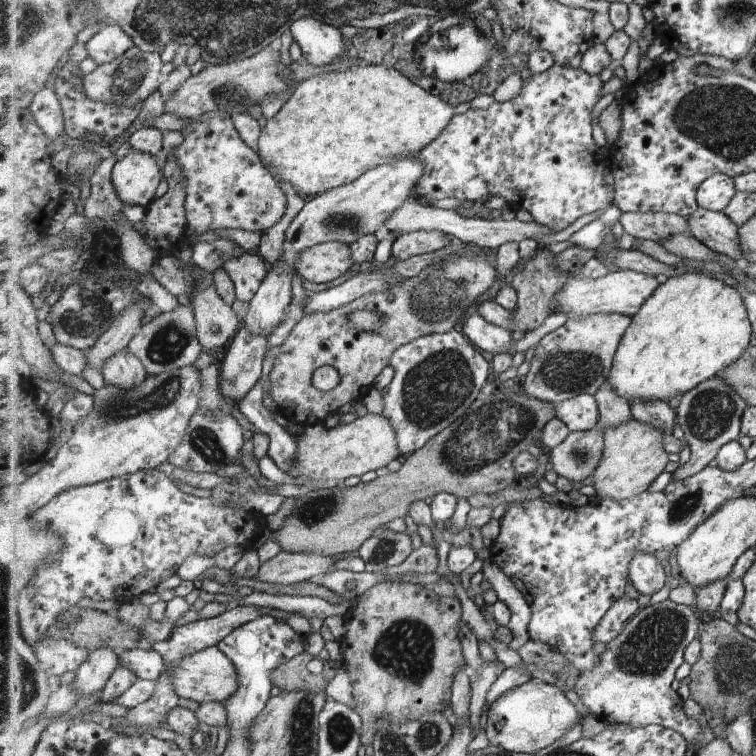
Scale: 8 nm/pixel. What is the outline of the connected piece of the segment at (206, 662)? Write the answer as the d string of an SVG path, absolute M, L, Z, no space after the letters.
M217 645L183 658L181 664L177 664L175 668L171 667L171 674L173 674L173 688L181 700L195 700L200 705L207 702L225 703L239 690L237 667Z

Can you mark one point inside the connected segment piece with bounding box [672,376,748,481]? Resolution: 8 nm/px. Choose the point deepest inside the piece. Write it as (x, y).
(710, 416)

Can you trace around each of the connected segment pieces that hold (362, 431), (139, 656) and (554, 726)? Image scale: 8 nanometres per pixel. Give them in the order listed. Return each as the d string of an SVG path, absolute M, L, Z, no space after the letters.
M368 412L353 422L330 429L324 423L317 423L306 426L305 432L307 436L297 443L297 462L290 472L298 485L307 484L309 480L336 480L340 483L353 476L363 476L381 466L387 467L401 454L396 429L384 414Z
M154 648L127 649L119 653L119 667L127 666L140 679L156 680L164 671L164 656Z
M536 679L503 694L490 706L487 715L485 731L489 744L514 753L534 755L569 734L584 718L560 688L542 681L536 682Z

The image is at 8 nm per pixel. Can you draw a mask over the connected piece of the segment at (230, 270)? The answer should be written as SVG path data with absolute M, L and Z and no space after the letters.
M256 251L235 258L223 256L223 259L222 269L233 280L237 299L250 303L268 275L265 260Z

